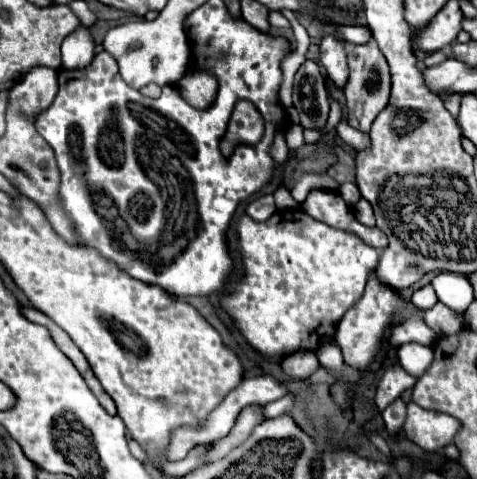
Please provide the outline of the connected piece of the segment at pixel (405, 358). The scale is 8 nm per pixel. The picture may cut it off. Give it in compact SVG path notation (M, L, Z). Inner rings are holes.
M404 343L398 349L398 359L400 359L402 367L410 375L420 377L426 371L426 367L430 367L430 363L434 359L434 353L432 353L432 347L428 347L428 345L422 345L422 343Z

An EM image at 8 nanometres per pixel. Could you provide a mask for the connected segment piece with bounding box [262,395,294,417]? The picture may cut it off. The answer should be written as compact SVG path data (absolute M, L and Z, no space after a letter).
M286 395L286 397L282 397L282 399L278 399L278 401L274 401L274 403L268 403L268 405L264 405L262 407L262 413L266 415L266 417L278 417L278 415L282 415L282 413L286 413L290 407L292 407L292 397L290 395Z

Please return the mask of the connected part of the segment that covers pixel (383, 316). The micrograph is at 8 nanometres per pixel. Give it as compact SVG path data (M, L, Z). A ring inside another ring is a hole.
M372 273L362 299L358 303L354 303L354 307L350 307L350 311L346 311L346 315L340 319L340 323L336 327L334 339L342 349L344 361L346 363L358 363L360 371L366 369L380 349L384 331L390 329L394 323L398 323L410 309L416 309L416 307L412 303L404 301L398 291L382 285L376 279L376 273Z

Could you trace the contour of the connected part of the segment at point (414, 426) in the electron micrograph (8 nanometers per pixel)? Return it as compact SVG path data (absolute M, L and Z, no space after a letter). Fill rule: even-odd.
M408 403L406 421L402 429L406 437L418 447L426 451L440 451L448 443L452 443L452 437L460 431L460 423L450 415L426 411L416 403Z

